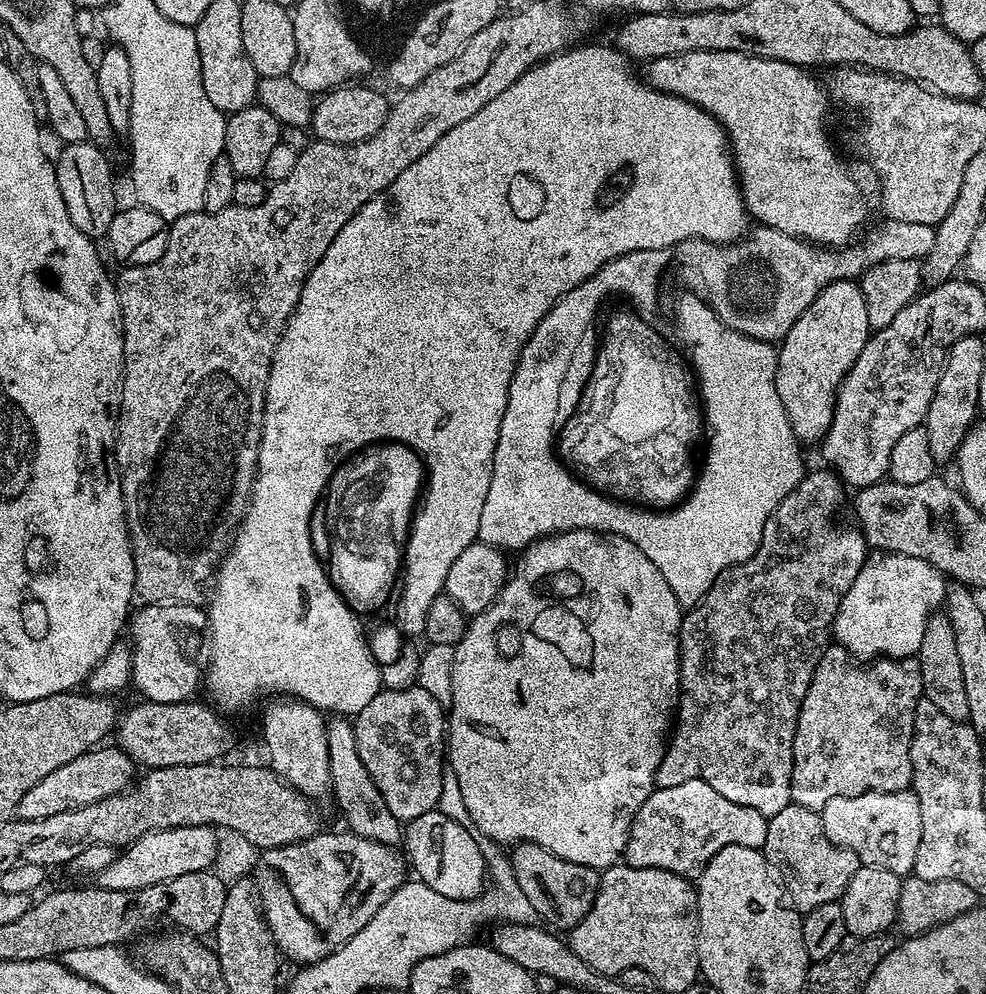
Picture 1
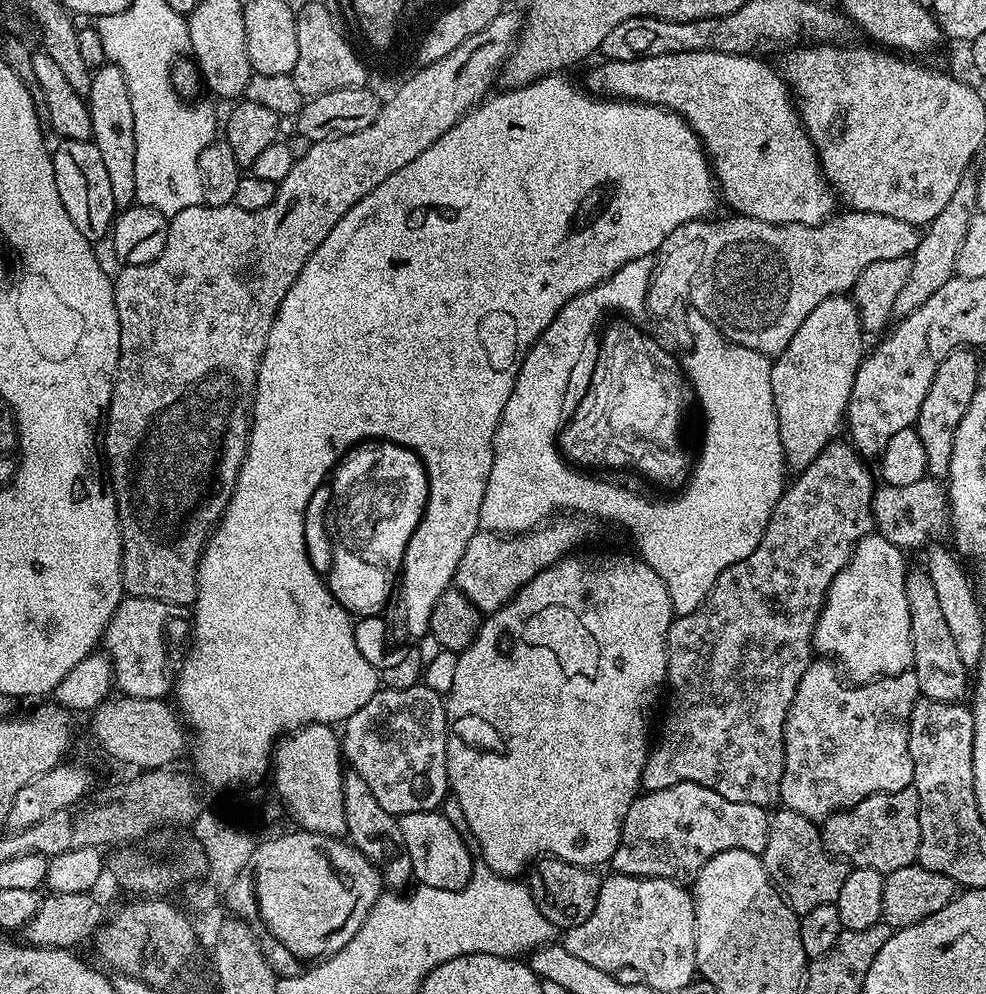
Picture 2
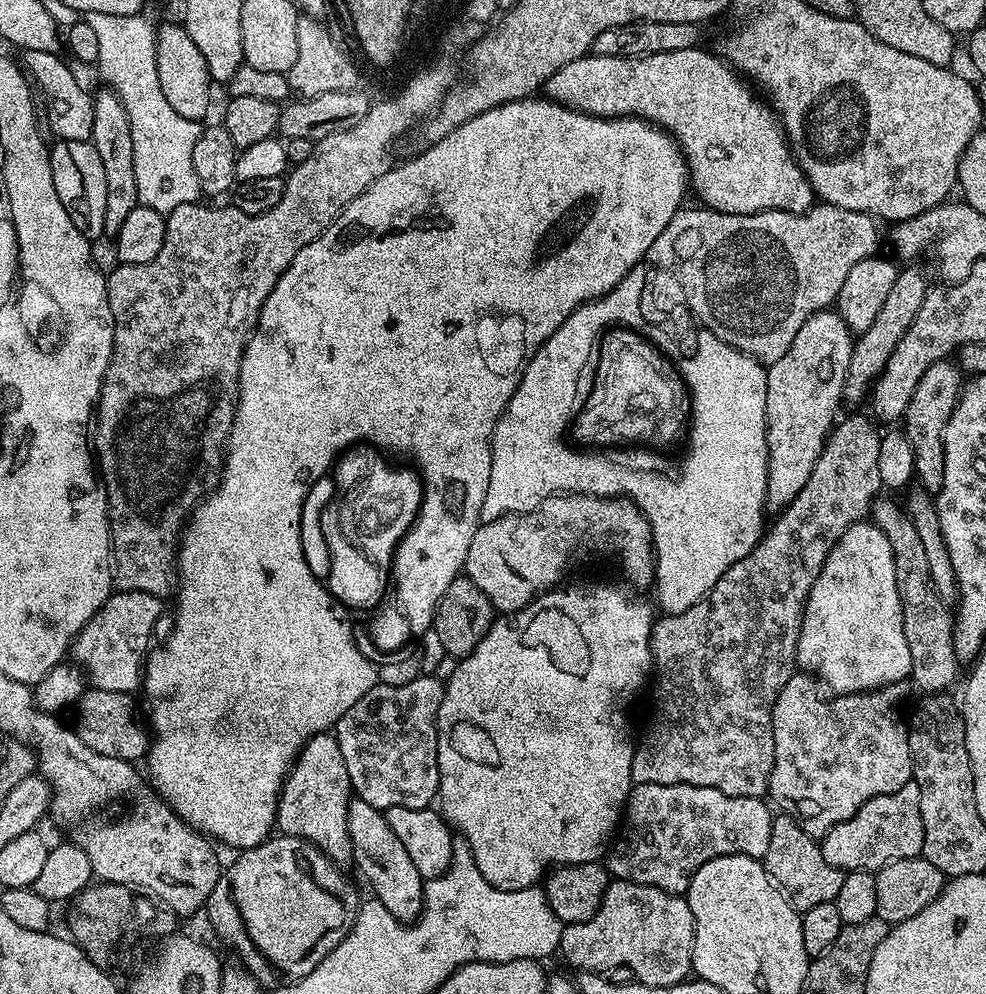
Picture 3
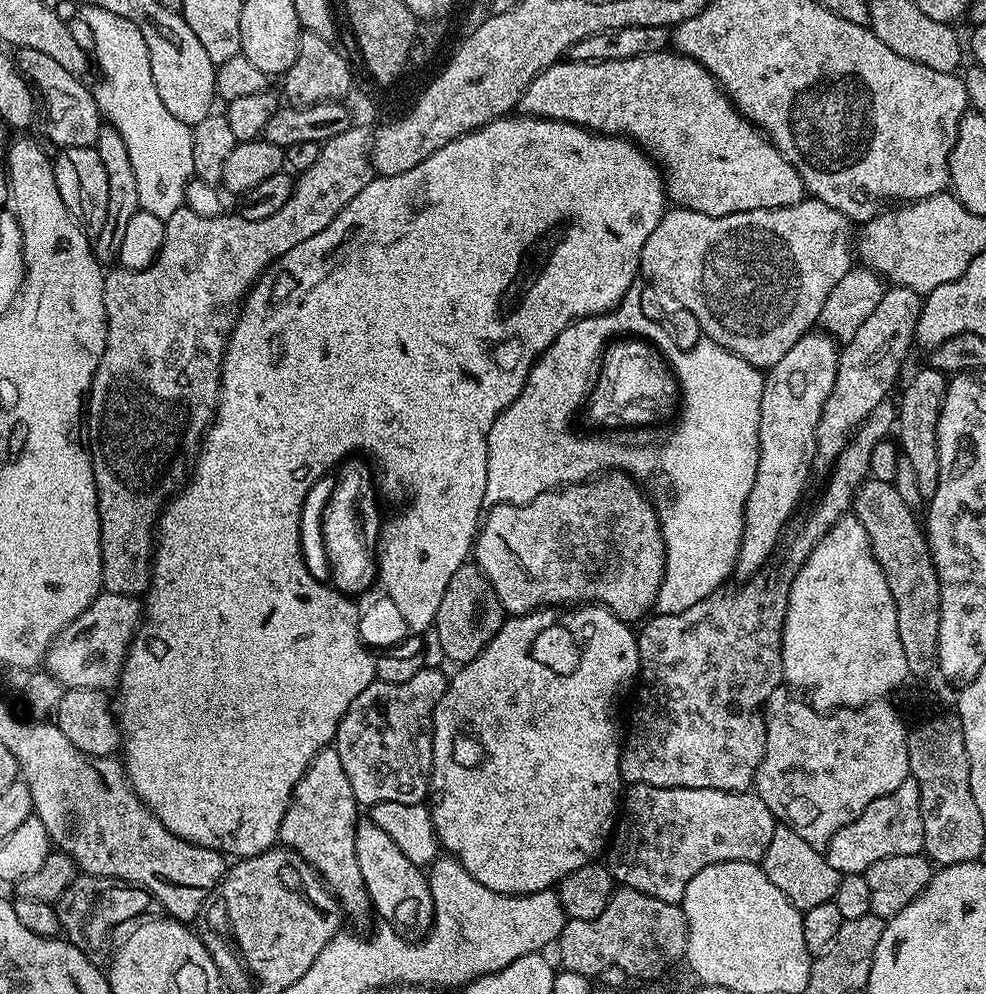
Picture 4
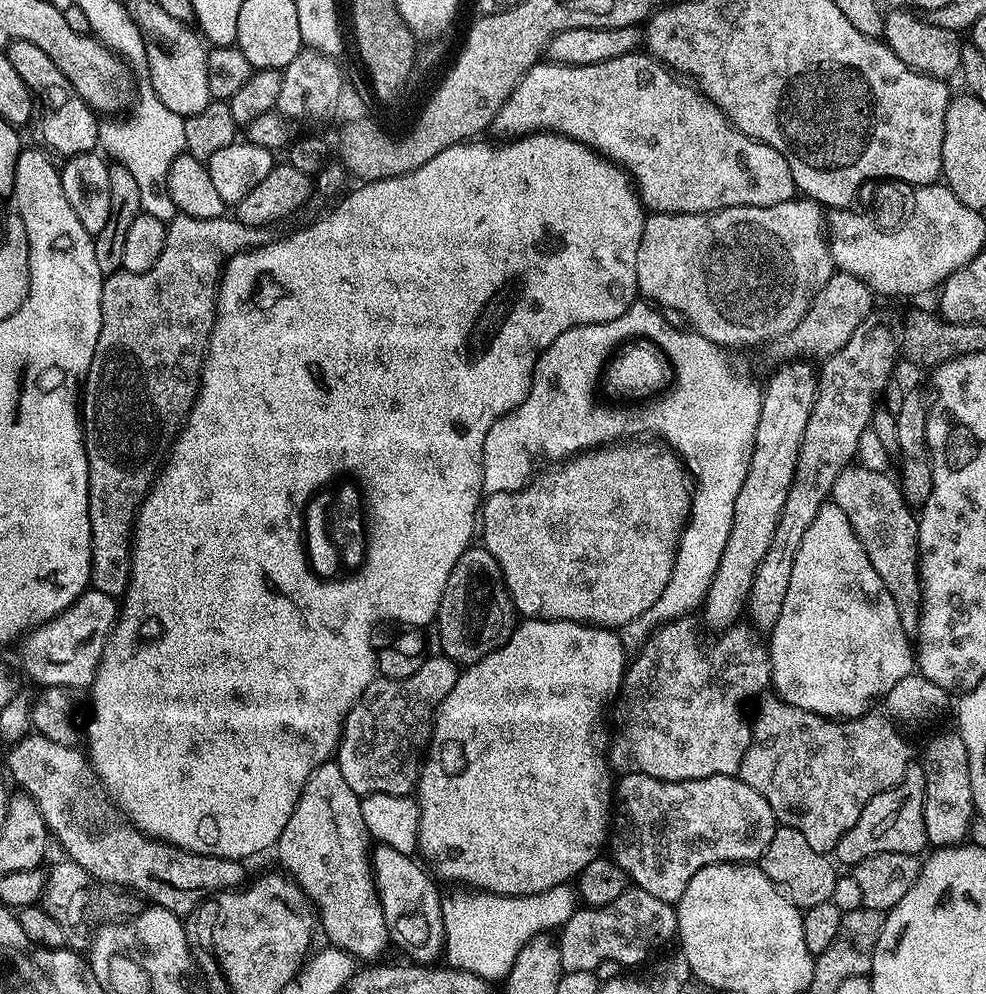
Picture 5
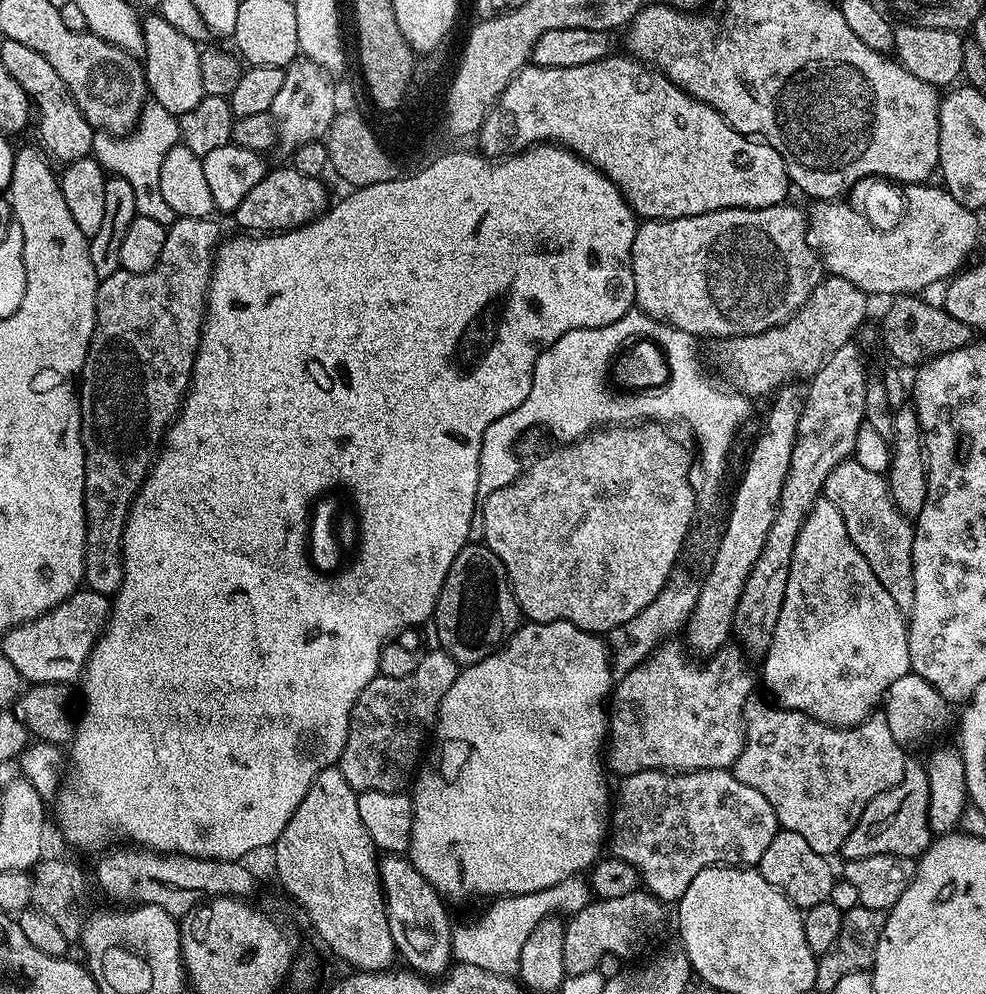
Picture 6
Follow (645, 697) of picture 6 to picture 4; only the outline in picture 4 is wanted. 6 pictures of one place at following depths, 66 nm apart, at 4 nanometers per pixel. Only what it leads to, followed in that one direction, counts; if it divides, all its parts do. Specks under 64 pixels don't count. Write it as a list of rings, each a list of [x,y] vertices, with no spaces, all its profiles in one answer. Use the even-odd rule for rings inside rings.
[[[761,570],[755,576],[747,577],[737,588],[721,587],[708,595],[702,602],[694,602],[694,606],[690,606],[690,610],[682,610],[678,614],[652,614],[643,621],[644,629],[639,629],[636,641],[638,642],[638,654],[640,655],[640,675],[639,683],[644,683],[640,689],[637,687],[636,701],[632,704],[632,713],[628,716],[628,728],[626,724],[626,735],[622,740],[620,750],[620,779],[625,785],[633,784],[649,784],[650,786],[662,786],[663,788],[718,788],[727,792],[746,792],[749,791],[756,783],[756,771],[764,757],[764,747],[766,746],[766,726],[764,725],[764,704],[770,698],[770,694],[774,694],[776,688],[781,687],[784,680],[784,667],[782,666],[782,634],[784,633],[784,619],[786,618],[786,610],[788,609],[788,588],[789,581],[783,580],[780,576],[767,576],[767,571]]]

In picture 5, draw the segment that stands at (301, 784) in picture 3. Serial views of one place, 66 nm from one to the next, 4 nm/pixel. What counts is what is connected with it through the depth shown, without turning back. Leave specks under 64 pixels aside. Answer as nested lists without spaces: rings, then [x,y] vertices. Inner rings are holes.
[[[335,759],[328,760],[325,764],[320,764],[312,773],[306,782],[306,786],[302,790],[302,794],[298,798],[298,802],[294,806],[294,814],[290,814],[290,822],[286,822],[286,826],[282,830],[280,840],[274,845],[274,853],[280,859],[279,867],[284,869],[291,877],[294,877],[300,888],[303,889],[305,896],[312,901],[313,905],[318,909],[318,922],[322,927],[322,932],[329,936],[331,943],[337,948],[344,949],[350,956],[357,961],[368,960],[364,962],[372,962],[375,956],[380,956],[384,952],[384,947],[389,947],[388,927],[386,926],[386,918],[382,914],[382,906],[380,905],[380,896],[376,893],[376,883],[372,877],[372,863],[370,861],[370,837],[366,830],[366,822],[362,822],[362,806],[360,805],[361,797],[354,794],[354,790],[350,790],[346,778],[342,778],[342,770]]]

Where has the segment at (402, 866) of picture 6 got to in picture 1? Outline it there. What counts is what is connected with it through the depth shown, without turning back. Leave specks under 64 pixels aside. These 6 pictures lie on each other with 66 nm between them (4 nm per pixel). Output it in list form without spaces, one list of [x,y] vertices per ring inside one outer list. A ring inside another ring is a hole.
[[[336,714],[326,723],[326,742],[330,752],[330,778],[332,779],[331,799],[336,799],[340,812],[344,815],[347,831],[355,836],[364,836],[379,844],[396,846],[402,840],[402,822],[390,814],[382,794],[378,794],[378,786],[374,786],[374,778],[370,778],[370,770],[362,766],[362,758],[358,758],[358,746],[352,729],[353,721],[347,715]]]

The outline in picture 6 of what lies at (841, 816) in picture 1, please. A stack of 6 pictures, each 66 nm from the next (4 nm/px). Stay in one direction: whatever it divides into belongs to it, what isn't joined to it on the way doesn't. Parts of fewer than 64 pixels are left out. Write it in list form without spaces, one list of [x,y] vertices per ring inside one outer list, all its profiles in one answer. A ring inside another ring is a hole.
[[[905,759],[902,770],[902,782],[882,794],[878,794],[862,810],[862,818],[858,818],[858,826],[850,830],[850,838],[840,847],[839,855],[845,861],[857,860],[858,858],[870,858],[874,854],[890,854],[891,856],[910,856],[919,858],[934,839],[934,833],[928,824],[928,807],[930,806],[930,778],[926,778],[926,770],[921,761]]]

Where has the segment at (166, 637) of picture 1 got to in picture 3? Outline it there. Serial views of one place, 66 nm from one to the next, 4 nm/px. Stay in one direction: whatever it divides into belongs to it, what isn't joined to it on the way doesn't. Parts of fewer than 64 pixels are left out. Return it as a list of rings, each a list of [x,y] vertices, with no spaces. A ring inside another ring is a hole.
[[[113,591],[108,601],[86,622],[72,642],[70,656],[90,681],[91,687],[111,692],[135,693],[144,679],[144,662],[153,643],[152,631],[160,620],[161,597],[145,592]]]

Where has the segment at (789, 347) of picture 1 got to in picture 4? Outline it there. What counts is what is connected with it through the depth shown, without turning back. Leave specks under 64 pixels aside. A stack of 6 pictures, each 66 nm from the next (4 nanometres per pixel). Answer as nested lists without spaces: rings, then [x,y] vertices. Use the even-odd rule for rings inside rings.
[[[813,330],[798,338],[784,357],[767,369],[758,426],[758,474],[754,476],[754,490],[750,490],[750,498],[746,498],[742,542],[734,569],[737,577],[755,576],[765,567],[792,511],[804,496],[808,474],[814,470],[812,460],[816,456],[818,418],[822,418],[822,408],[834,388],[839,361],[837,341],[823,330]]]

